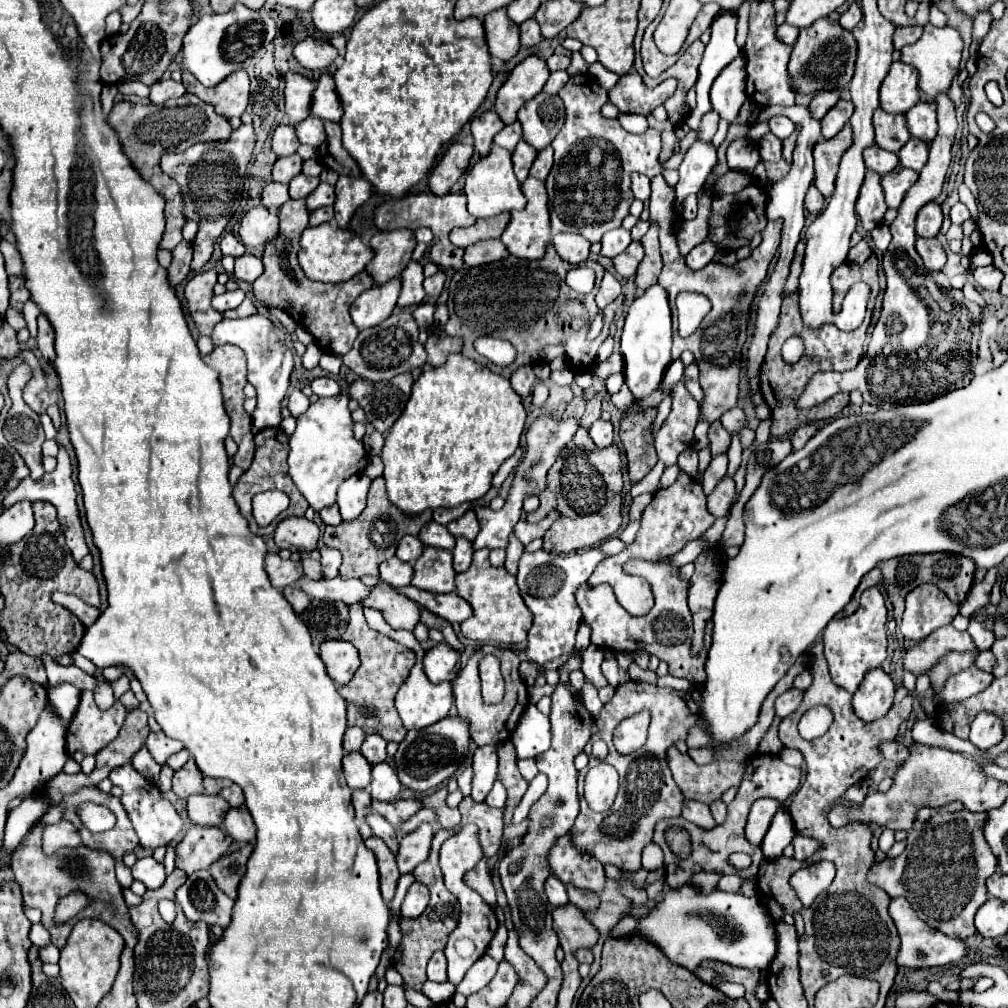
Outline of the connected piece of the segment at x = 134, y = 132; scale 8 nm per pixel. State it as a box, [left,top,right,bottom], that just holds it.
[108,94,232,250]

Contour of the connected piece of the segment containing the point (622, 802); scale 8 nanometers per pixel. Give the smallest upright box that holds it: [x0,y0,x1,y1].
[572,682,698,874]

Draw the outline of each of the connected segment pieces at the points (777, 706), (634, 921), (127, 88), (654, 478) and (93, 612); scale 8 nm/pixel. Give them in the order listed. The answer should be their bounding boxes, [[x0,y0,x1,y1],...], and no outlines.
[[774,688,802,718],[610,914,638,938],[118,82,150,98],[630,462,666,498],[52,592,100,628]]

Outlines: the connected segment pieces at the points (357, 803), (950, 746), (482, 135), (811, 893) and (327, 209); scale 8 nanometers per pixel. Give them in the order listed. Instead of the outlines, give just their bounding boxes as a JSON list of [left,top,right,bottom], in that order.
[[352,790,372,820],[910,718,984,758],[472,112,504,156],[790,861,836,906],[310,206,334,226]]

